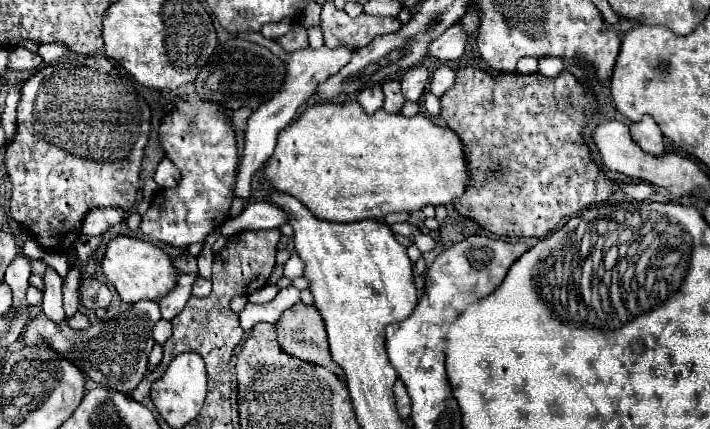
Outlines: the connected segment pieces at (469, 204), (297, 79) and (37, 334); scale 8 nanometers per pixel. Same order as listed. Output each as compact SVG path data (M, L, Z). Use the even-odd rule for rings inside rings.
M466 66L458 70L456 84L440 98L440 104L440 116L464 142L466 160L474 176L454 206L462 216L476 220L482 228L510 238L546 238L566 216L606 202L614 192L614 182L594 164L582 136L586 120L596 110L596 100L584 92L570 72L564 70L556 78L508 73L500 73L495 78L488 72Z
M346 46L340 48L304 48L304 50L296 50L290 54L288 60L288 68L286 68L286 82L284 88L280 88L280 92L276 92L276 96L272 96L272 100L268 100L268 104L262 104L256 112L252 112L252 116L248 118L248 126L246 126L246 142L244 142L244 156L242 162L238 166L238 174L236 174L236 184L234 184L234 196L240 200L248 200L250 198L250 180L252 174L272 156L274 148L276 148L276 138L280 134L282 128L286 128L290 124L290 120L294 118L296 110L308 102L308 98L314 94L316 84L320 84L320 80L326 80L328 76L336 74L344 64L348 64L350 60L350 50Z
M136 302L112 320L92 322L86 330L72 330L68 322L52 322L48 316L38 314L26 324L22 332L22 346L48 344L56 354L76 364L90 380L102 384L104 388L130 394L148 372L148 354L154 346L152 326L160 320L160 308L156 302Z

